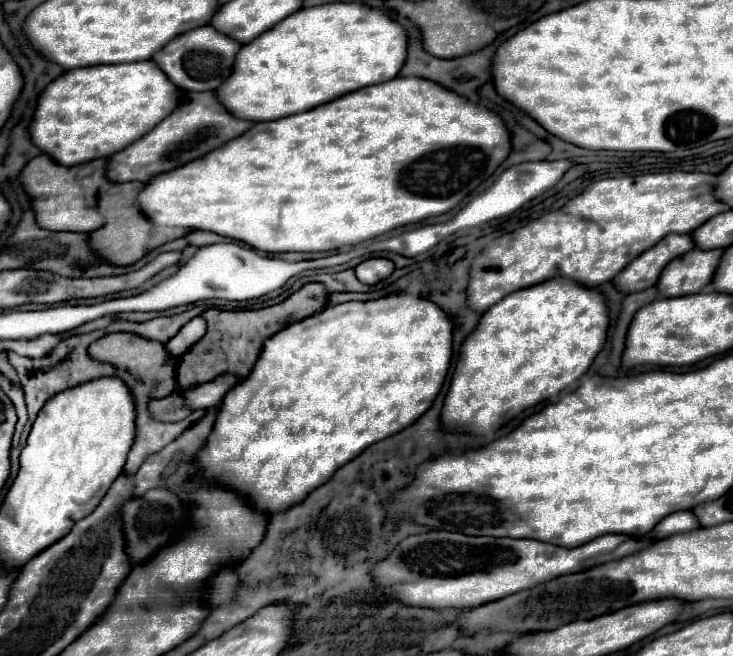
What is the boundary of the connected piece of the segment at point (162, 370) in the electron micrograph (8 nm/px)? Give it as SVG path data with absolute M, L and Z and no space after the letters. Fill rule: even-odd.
M110 333L110 335L98 339L96 343L92 343L88 353L98 361L108 361L108 363L116 365L118 369L128 369L134 375L138 375L144 381L148 395L152 399L168 397L176 389L176 363L178 363L178 359L172 357L166 351L166 347L158 341L144 339L136 333Z

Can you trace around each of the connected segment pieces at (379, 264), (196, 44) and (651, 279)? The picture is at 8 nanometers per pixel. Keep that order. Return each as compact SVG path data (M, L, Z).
M372 257L372 259L366 259L362 261L354 273L356 277L366 283L366 285L374 285L382 279L386 279L390 273L394 271L394 263L390 259L384 259L384 257Z
M204 25L200 29L192 29L190 33L182 33L180 37L174 37L168 45L164 45L164 49L154 53L150 61L156 63L178 89L214 91L230 75L234 57L240 51L240 47L242 45L236 45L236 41L228 41L228 37L220 37L220 33Z
M668 235L664 241L656 243L648 253L642 253L616 277L616 285L624 293L636 293L648 287L654 287L658 283L658 277L662 269L668 265L668 261L688 253L688 249L694 247L694 241L690 235Z

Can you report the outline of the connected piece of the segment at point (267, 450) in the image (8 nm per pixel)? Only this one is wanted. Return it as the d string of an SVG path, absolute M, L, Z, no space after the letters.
M390 293L390 295L374 299L374 301L350 301L350 303L326 307L320 313L314 313L298 323L288 325L286 329L278 331L274 337L270 337L264 343L264 351L262 351L260 359L256 361L252 373L240 385L236 385L236 389L232 389L232 393L228 393L228 397L224 397L224 401L220 403L212 437L208 439L206 447L202 449L204 453L196 461L196 473L202 471L224 487L232 485L234 491L246 495L256 509L266 511L266 513L278 513L278 511L284 511L284 509L300 503L302 499L306 499L306 495L312 489L324 485L336 473L336 469L340 469L342 465L346 465L348 461L358 457L366 447L406 429L422 413L426 413L432 407L432 403L446 379L448 367L450 367L452 327L454 327L454 321L446 311L442 311L436 303L432 303L424 297L412 295L412 293Z

